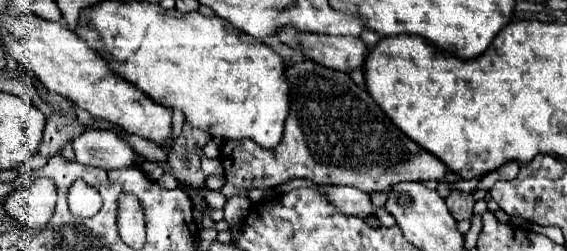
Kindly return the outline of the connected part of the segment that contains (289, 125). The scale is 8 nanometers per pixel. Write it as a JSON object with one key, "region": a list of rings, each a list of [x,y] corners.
{"region":[[[304,61],[288,67],[286,77],[292,91],[290,91],[290,117],[286,121],[282,143],[268,153],[250,139],[222,143],[220,159],[226,175],[226,185],[222,187],[222,193],[226,197],[232,197],[236,193],[244,195],[246,189],[272,189],[296,177],[306,177],[322,185],[350,185],[372,193],[372,191],[386,191],[390,185],[400,181],[426,181],[426,179],[438,181],[448,173],[448,169],[442,165],[440,159],[436,159],[432,153],[416,145],[392,123],[388,115],[370,97],[370,93],[366,89],[360,89],[350,79],[350,75],[328,69],[314,61]]]}

